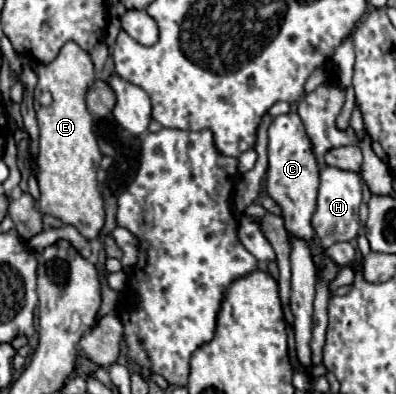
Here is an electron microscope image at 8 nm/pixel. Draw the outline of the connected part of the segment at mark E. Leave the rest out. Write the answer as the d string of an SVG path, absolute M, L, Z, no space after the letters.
M67 42L59 56L51 64L37 64L37 76L39 76L39 90L47 90L53 96L53 104L47 108L37 108L37 122L39 122L39 188L41 196L37 200L37 210L41 214L49 214L59 218L63 224L75 226L81 236L85 236L89 242L95 240L103 228L103 200L97 190L97 168L103 158L97 138L94 133L94 120L87 112L85 106L85 94L95 82L95 70L93 62L87 52L83 52L75 42Z

